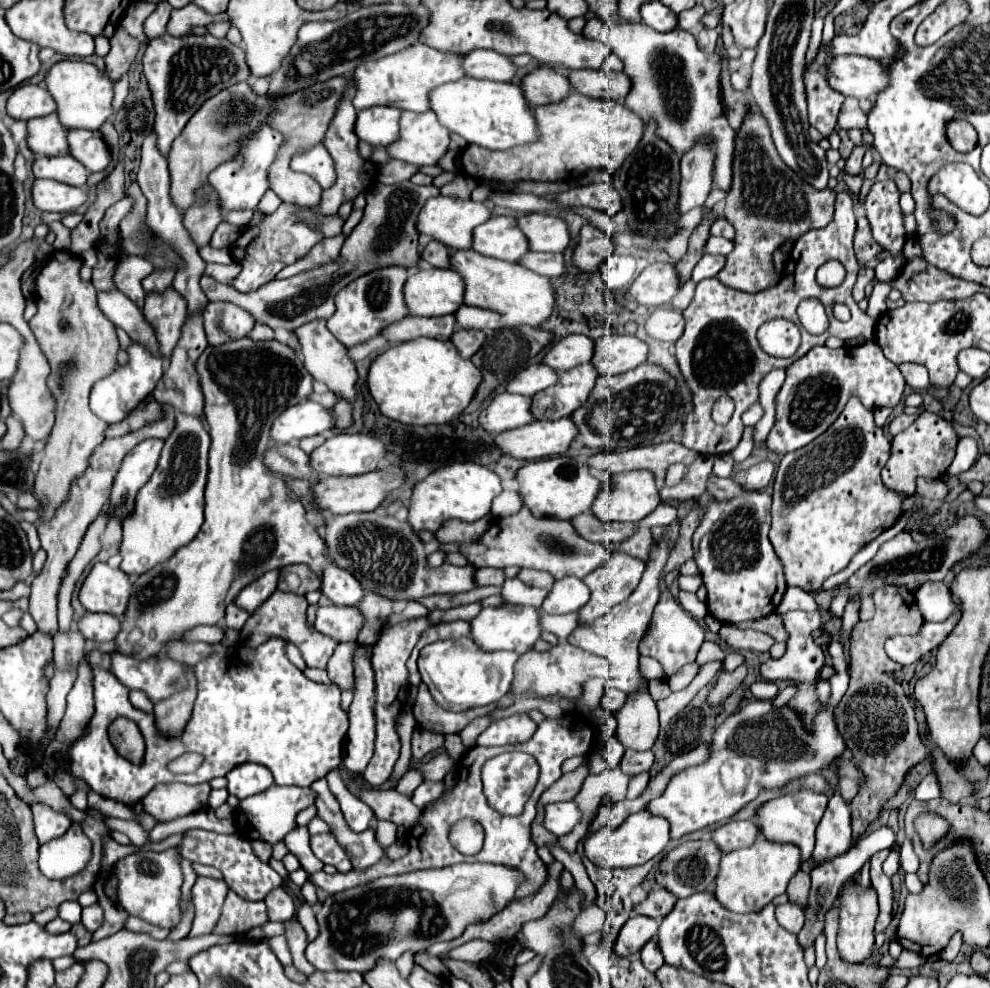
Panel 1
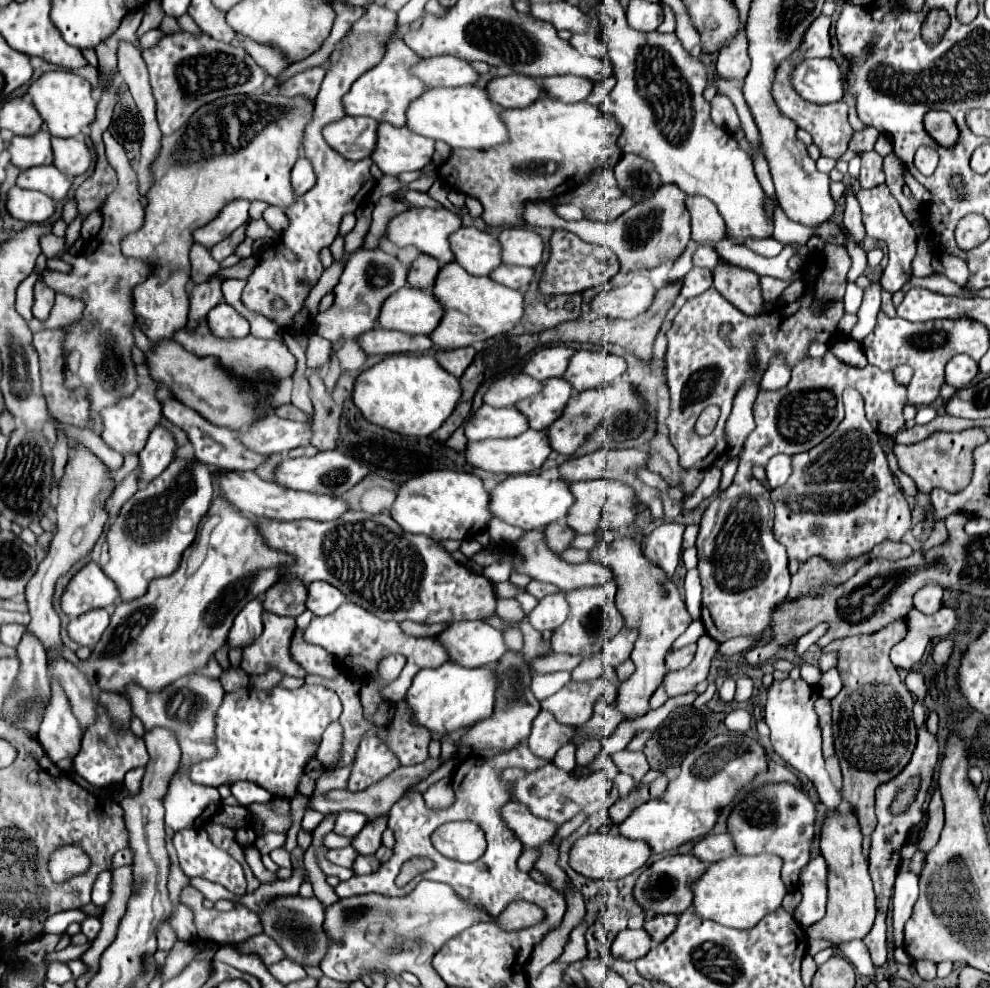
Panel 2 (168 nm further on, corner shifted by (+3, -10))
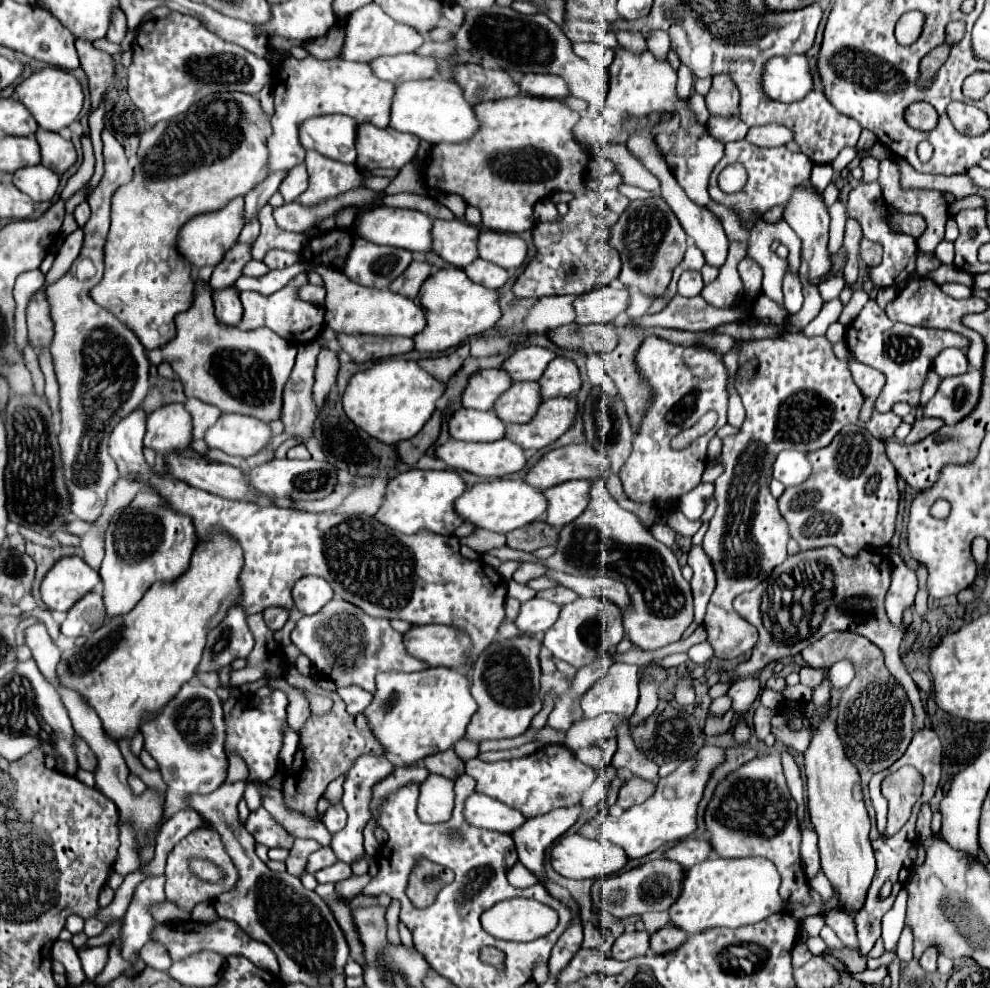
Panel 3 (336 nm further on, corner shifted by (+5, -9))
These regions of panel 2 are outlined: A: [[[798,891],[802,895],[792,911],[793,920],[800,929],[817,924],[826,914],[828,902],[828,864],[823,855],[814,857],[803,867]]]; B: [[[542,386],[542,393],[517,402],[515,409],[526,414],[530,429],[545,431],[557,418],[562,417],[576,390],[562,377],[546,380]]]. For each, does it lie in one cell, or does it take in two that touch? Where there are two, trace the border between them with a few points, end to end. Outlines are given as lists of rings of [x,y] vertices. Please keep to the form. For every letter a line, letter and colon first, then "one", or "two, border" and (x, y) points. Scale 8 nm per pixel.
A: one
B: one

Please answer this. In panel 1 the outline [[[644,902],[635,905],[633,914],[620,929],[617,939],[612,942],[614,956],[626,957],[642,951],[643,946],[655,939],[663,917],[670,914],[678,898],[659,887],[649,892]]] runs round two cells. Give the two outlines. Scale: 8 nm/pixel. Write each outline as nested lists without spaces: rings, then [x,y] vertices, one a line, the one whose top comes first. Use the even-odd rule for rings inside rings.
[[[662,887],[649,892],[647,897],[644,902],[635,905],[633,914],[648,916],[648,918],[658,919],[659,921],[670,914],[671,909],[674,909],[674,905],[678,901],[678,898],[672,892],[667,892]]]
[[[632,914],[630,919],[627,920],[626,924],[620,929],[620,933],[617,936],[617,939],[612,942],[611,945],[614,946],[614,956],[616,957],[626,957],[631,956],[631,954],[639,953],[642,951],[643,946],[649,941],[655,939],[656,933],[659,930],[659,924],[661,921],[654,918],[648,918],[648,916],[635,915]]]

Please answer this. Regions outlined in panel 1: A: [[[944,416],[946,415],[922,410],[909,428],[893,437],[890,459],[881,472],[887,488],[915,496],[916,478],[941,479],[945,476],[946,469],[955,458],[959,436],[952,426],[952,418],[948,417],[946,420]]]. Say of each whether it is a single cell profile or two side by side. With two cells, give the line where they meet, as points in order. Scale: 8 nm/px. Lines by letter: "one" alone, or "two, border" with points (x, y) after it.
A: one

